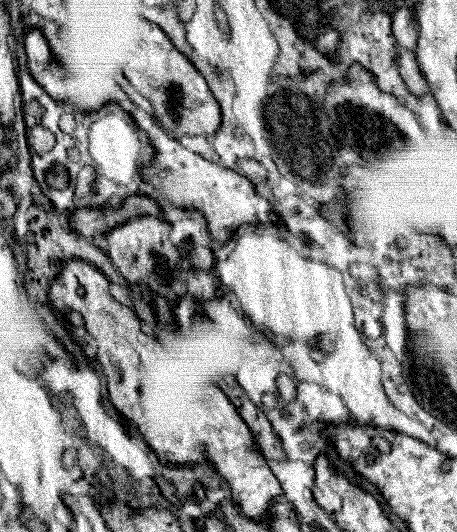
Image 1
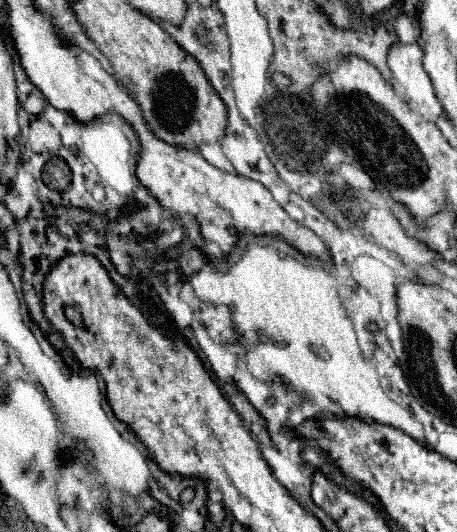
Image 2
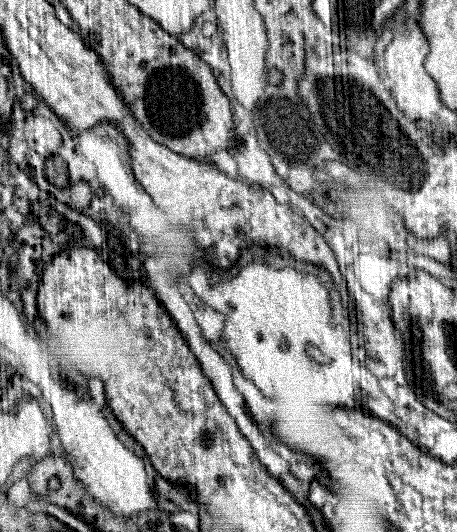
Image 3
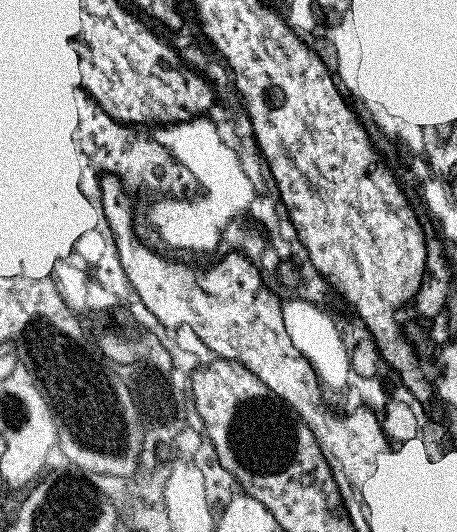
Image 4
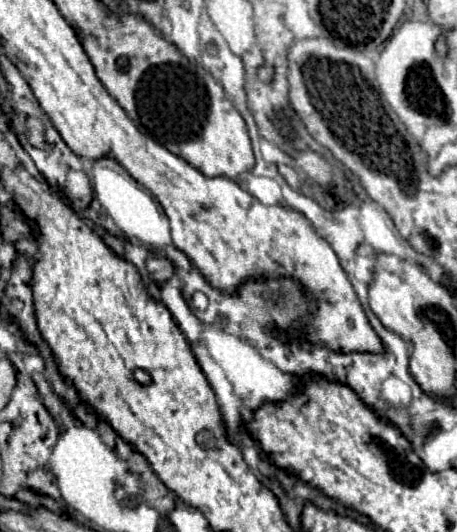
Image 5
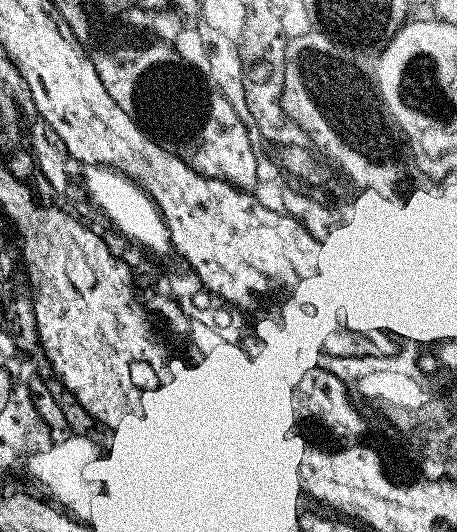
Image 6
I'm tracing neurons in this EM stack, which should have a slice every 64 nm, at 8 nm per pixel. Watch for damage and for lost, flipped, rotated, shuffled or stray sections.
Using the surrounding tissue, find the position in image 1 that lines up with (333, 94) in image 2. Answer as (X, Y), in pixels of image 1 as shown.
(333, 94)

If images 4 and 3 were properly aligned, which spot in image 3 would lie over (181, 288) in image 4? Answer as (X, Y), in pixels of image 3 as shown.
(273, 238)

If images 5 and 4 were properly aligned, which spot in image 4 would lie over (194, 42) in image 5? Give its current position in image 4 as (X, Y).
(234, 493)

